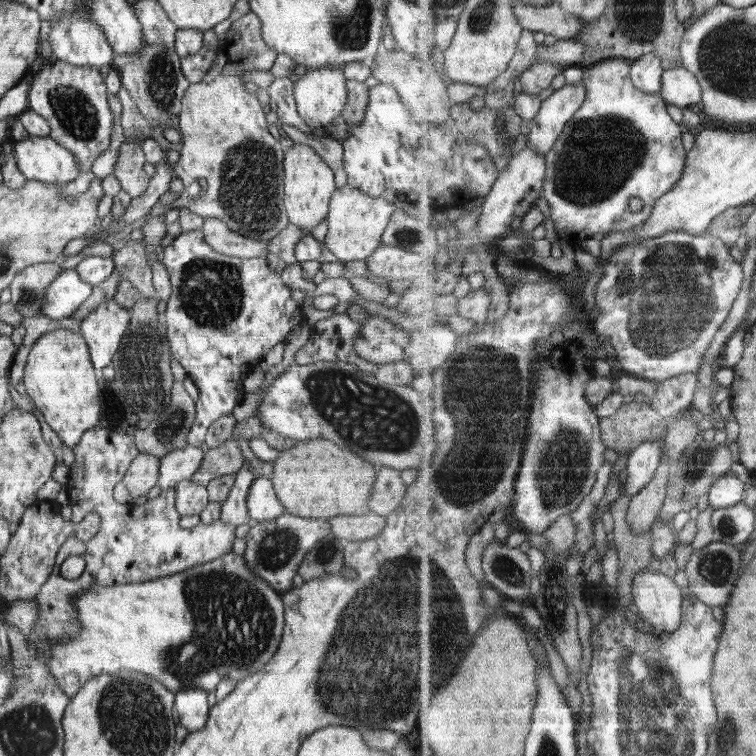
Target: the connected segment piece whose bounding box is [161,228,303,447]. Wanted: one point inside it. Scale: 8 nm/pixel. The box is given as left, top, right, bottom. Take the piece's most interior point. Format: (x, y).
(224, 314)

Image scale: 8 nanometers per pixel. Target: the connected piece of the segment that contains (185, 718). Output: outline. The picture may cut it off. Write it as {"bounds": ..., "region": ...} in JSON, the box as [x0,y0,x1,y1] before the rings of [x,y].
{"bounds":[175,688,209,733],"region":[[[186,688],[175,693],[175,708],[180,723],[191,733],[202,728],[209,716],[207,692],[200,688]]]}

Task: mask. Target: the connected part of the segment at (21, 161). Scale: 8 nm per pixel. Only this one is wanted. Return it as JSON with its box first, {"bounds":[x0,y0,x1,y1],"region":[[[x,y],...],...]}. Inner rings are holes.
{"bounds":[13,135,82,184],"region":[[[29,135],[20,142],[14,142],[13,148],[16,165],[27,179],[64,184],[82,173],[74,153],[50,136]]]}

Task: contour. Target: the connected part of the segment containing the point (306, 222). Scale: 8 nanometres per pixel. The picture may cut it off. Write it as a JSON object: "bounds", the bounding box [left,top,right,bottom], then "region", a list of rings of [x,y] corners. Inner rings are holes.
{"bounds":[283,143,337,234],"region":[[[294,143],[283,154],[284,206],[288,213],[288,222],[306,229],[311,234],[319,222],[326,219],[329,202],[333,192],[337,189],[334,184],[334,172],[324,160],[318,156],[316,150],[304,143]]]}

